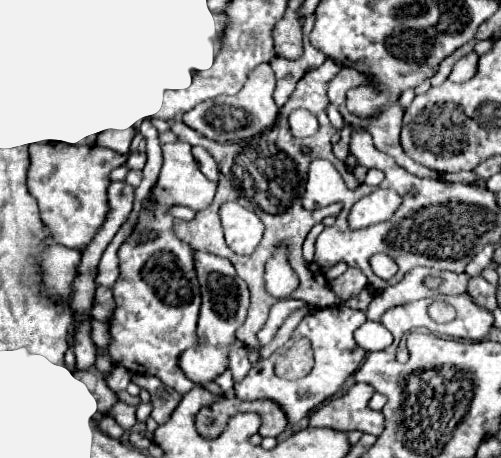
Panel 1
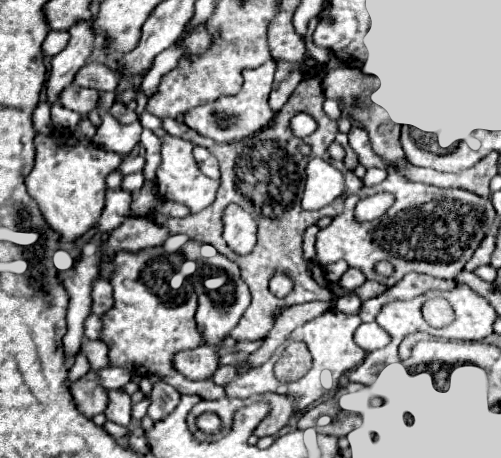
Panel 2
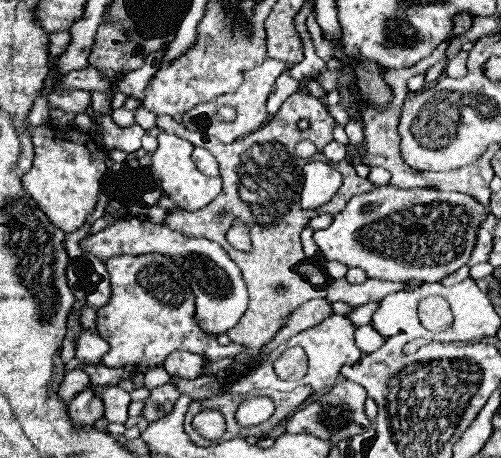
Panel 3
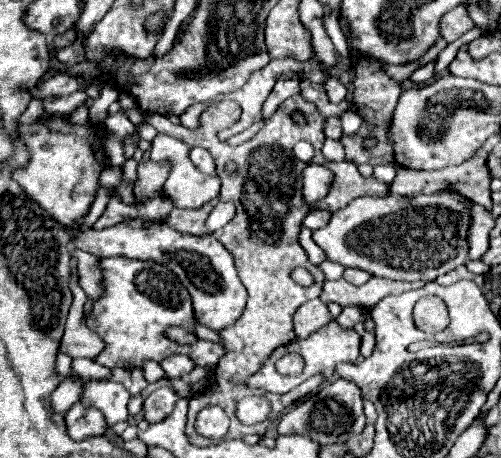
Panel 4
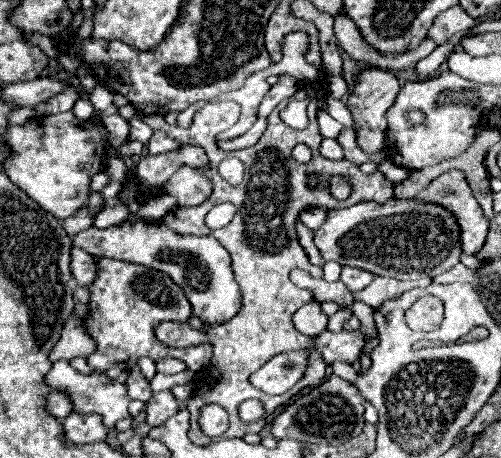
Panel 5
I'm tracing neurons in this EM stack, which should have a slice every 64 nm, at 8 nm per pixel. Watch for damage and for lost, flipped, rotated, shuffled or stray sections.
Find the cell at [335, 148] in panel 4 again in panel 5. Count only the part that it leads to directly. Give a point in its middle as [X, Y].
[330, 149]

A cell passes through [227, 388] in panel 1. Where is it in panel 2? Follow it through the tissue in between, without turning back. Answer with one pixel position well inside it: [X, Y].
[222, 377]

